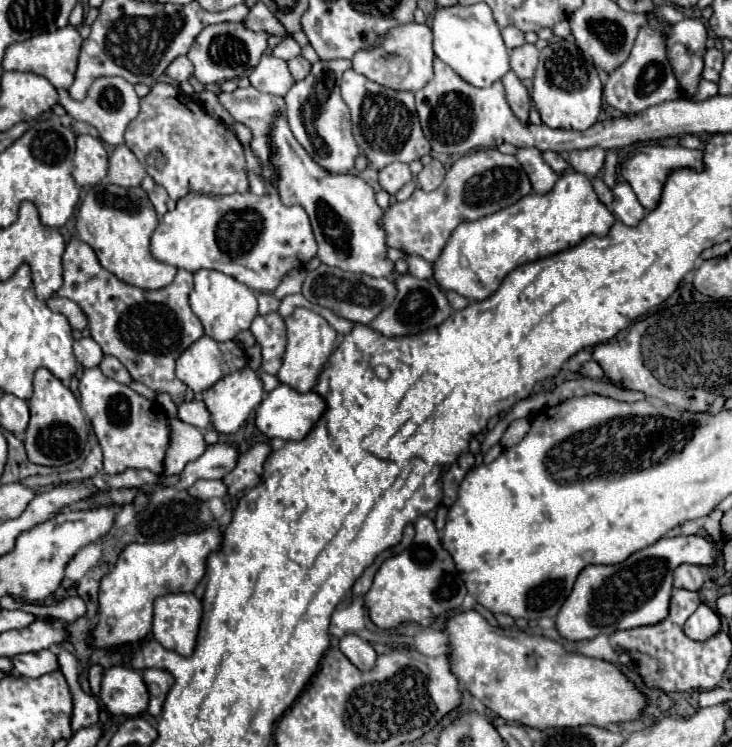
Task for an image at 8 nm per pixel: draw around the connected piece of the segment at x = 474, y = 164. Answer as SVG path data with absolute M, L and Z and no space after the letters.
M498 149L472 151L460 157L446 173L444 183L426 193L416 189L408 201L394 203L380 217L380 227L386 231L386 245L400 249L408 255L418 255L428 263L434 263L444 249L450 233L464 221L476 221L484 215L492 215L504 207L514 205L522 197L530 195L532 187L526 171L514 155L504 155Z

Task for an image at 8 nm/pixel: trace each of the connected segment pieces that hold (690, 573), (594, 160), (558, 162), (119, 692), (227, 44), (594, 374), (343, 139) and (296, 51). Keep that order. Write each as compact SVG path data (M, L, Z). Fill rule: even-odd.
M678 565L674 569L674 587L684 587L684 589L692 589L698 591L704 583L704 573L700 567L696 565Z
M592 147L592 149L582 149L582 151L572 151L570 153L570 165L578 173L594 177L604 167L604 149Z
M544 151L542 157L544 157L544 161L546 161L556 173L562 173L562 171L568 167L568 163L562 159L562 155L558 155L558 153L554 153L554 151Z
M112 667L104 673L100 699L112 715L134 717L148 709L146 683L130 667Z
M218 23L218 25L206 27L196 37L186 57L194 65L194 77L204 85L226 81L226 79L236 79L240 75L248 75L258 65L258 59L268 49L268 37L270 35L264 31L254 33L246 29L244 23Z
M594 359L586 361L586 363L580 367L580 371L578 371L578 373L580 373L580 375L584 375L584 377L592 377L592 379L602 379L602 377L604 377L602 367L600 367Z
M346 59L316 61L312 65L312 75L296 81L284 95L286 117L294 137L318 165L332 173L348 173L354 167L354 159L358 155L358 145L350 127L350 111L340 97L342 73L350 67L352 63Z
M286 37L272 49L272 55L278 57L278 59L286 59L288 61L288 59L300 55L300 45L292 37Z

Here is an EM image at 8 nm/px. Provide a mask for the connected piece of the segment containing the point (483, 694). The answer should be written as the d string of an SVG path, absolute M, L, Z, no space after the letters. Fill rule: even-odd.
M478 611L448 619L452 673L476 699L506 721L534 729L548 727L608 727L634 721L650 697L642 693L616 665L568 653L564 645L524 631L492 627Z

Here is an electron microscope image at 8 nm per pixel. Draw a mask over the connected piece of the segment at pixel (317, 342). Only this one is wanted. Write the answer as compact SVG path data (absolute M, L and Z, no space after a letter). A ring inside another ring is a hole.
M296 307L294 313L286 317L286 329L288 329L288 343L286 343L286 353L284 353L284 365L278 371L278 379L284 385L290 385L300 393L308 393L316 385L320 371L324 369L328 357L332 355L338 333L328 325L324 317L320 317L318 313L306 307Z

